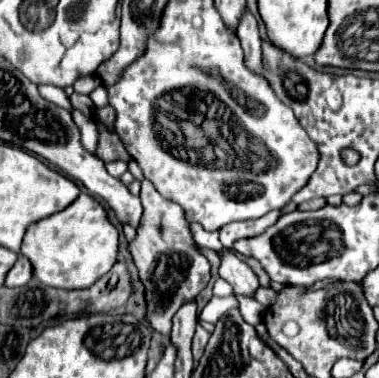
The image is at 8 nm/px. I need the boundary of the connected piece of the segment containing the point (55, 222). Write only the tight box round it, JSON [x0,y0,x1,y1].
[20,193,118,289]

